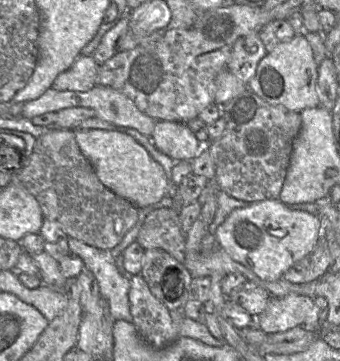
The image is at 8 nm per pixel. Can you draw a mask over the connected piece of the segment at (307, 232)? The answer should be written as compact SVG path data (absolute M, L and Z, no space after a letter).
M278 198L235 209L217 228L215 237L234 260L251 269L260 279L276 281L312 252L320 231L318 217L307 211L292 210Z

